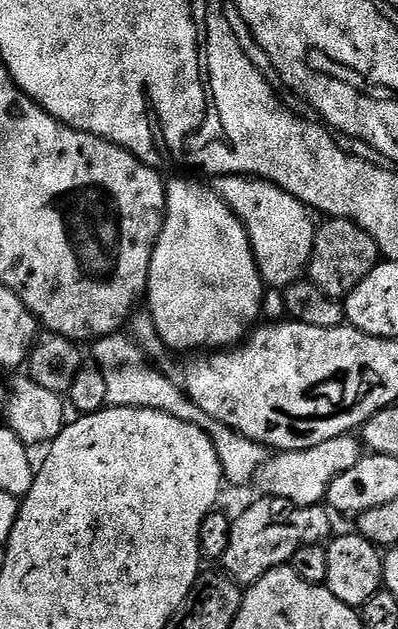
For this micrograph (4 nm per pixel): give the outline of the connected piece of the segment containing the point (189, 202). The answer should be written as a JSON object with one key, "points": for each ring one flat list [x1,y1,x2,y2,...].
{"points":[[189,179,168,180,165,206,165,224,151,257,147,292,147,314,153,318,157,335,166,348,189,351,185,353,228,349,240,344,262,318,261,302,266,289,247,229,241,224,241,218,215,194,212,186,205,184,204,187]]}

